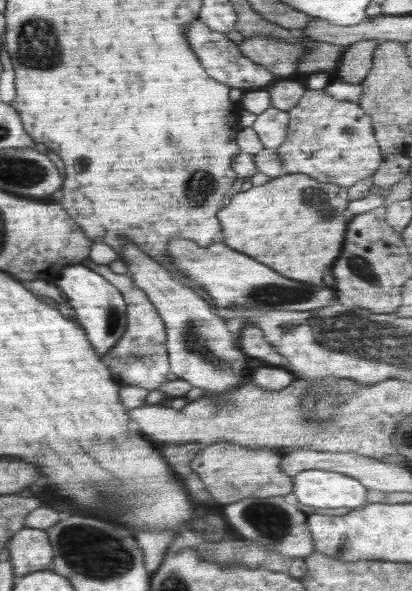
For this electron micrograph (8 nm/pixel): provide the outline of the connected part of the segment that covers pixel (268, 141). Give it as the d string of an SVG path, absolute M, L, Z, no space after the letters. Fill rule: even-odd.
M271 106L257 116L253 123L253 130L256 131L263 147L274 151L286 137L289 116L287 111L281 111Z

